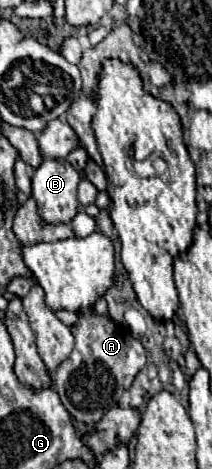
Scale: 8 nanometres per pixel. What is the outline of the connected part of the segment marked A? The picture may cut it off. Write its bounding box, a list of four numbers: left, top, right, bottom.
[54,310,146,426]

